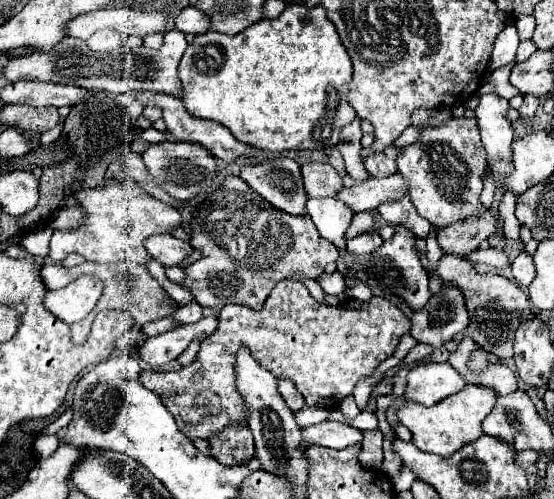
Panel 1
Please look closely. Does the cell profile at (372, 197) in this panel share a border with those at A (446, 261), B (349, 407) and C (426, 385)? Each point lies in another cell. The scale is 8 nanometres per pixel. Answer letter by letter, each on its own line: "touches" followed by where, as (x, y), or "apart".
A: apart
B: apart
C: apart

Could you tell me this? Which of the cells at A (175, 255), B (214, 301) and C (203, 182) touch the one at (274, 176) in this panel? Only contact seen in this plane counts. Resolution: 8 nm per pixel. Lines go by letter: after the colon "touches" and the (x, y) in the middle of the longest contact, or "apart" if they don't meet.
A: apart
B: touches (266, 199)
C: apart

